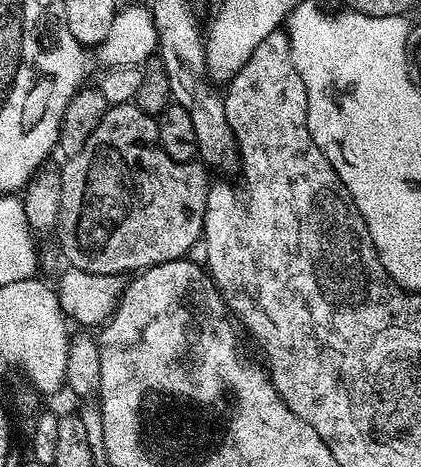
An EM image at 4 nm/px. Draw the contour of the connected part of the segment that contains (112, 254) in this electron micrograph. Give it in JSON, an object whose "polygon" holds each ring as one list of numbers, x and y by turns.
{"polygon":[[135,102,131,104,114,104,104,113,104,117,98,122,94,134,78,150,78,154,67,157,63,161,64,169,59,169,60,177,60,218,58,221,58,233,60,232,60,248,64,251,64,256,71,267,86,274,94,275,114,275,123,277,128,274,139,274,145,268,152,268,154,264,165,264,171,260,178,260,187,257,191,247,201,240,204,234,204,215,206,214,206,198,210,187,210,179,204,171,205,165,200,162,183,164,174,162,166,150,162,150,160,139,158,138,158,126,156,125,157,117,147,116,144,111]]}

